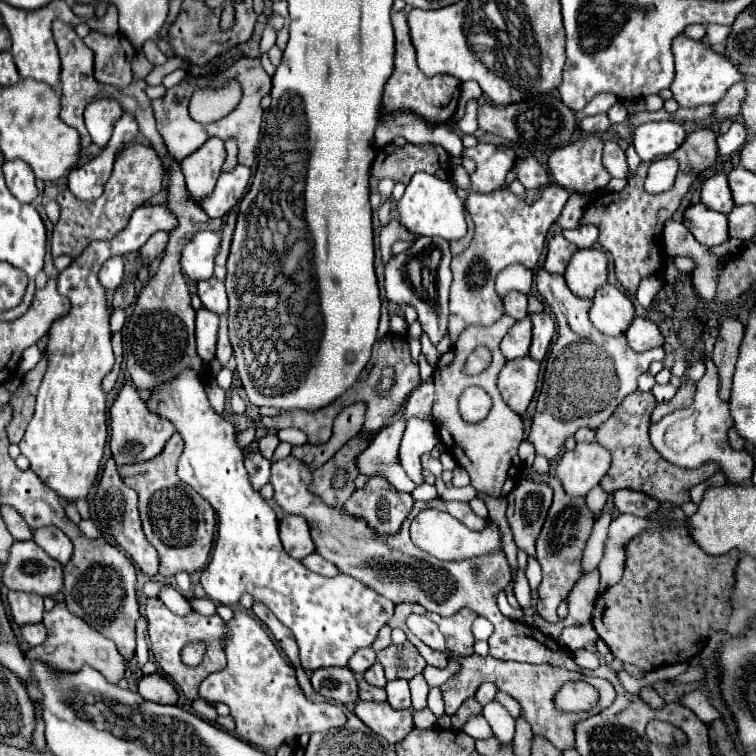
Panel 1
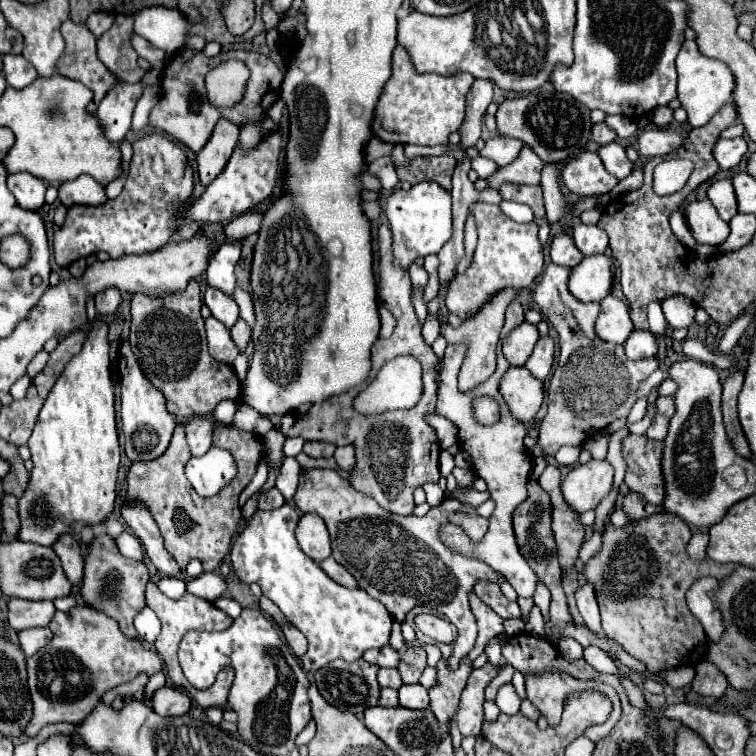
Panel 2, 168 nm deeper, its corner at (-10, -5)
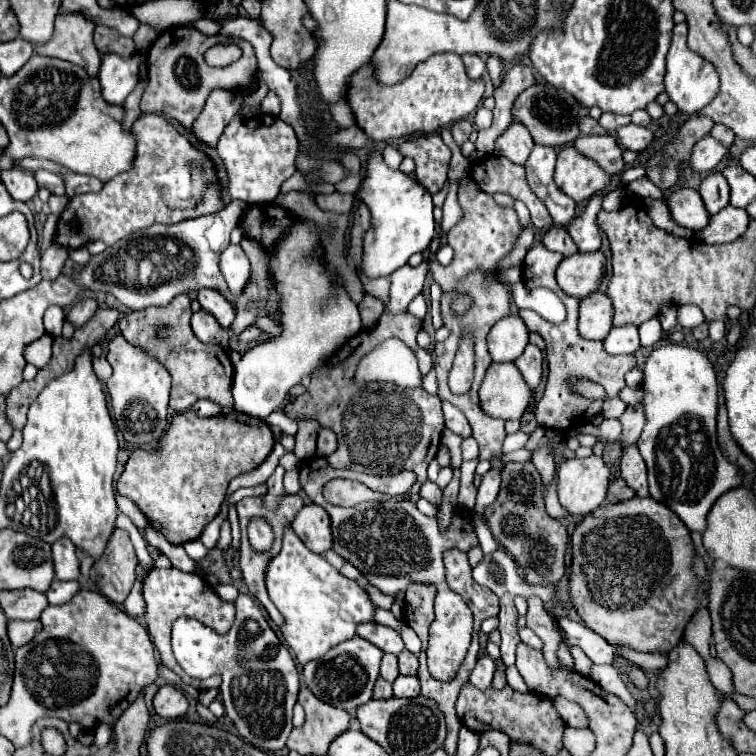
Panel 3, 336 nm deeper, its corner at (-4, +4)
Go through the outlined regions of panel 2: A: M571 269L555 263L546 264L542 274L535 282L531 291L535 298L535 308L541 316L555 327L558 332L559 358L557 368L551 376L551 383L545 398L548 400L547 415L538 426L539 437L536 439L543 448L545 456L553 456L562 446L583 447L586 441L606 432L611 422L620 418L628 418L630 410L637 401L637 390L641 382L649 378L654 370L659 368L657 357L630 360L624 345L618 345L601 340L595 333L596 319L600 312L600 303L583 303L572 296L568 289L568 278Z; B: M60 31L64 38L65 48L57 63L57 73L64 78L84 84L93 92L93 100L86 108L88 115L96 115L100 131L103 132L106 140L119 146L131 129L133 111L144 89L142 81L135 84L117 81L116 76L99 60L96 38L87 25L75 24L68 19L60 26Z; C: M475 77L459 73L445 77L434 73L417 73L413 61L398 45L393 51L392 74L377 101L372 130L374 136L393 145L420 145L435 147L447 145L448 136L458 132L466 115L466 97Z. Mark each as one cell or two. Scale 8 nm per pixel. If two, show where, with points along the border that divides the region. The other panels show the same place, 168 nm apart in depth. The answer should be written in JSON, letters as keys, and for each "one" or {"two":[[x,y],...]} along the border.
{"A":"one","B":{"two":[[118,81],[100,100],[95,110],[96,114]]},"C":"one"}

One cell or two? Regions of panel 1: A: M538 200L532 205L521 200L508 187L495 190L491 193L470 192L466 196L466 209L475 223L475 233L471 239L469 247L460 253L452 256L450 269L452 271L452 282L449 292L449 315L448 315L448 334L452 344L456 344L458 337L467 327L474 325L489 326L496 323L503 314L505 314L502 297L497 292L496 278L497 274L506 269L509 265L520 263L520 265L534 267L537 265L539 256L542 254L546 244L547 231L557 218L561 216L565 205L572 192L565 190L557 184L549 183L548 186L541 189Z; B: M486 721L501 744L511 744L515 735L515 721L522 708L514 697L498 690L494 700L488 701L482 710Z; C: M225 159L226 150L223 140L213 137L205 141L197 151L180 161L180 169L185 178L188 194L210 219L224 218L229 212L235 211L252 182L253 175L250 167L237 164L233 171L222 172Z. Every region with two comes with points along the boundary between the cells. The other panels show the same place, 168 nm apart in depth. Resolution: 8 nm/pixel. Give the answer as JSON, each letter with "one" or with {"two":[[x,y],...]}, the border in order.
{"A":"one","B":{"two":[[494,700],[505,709],[516,719]]},"C":{"two":[[221,171],[211,192],[196,201]]}}

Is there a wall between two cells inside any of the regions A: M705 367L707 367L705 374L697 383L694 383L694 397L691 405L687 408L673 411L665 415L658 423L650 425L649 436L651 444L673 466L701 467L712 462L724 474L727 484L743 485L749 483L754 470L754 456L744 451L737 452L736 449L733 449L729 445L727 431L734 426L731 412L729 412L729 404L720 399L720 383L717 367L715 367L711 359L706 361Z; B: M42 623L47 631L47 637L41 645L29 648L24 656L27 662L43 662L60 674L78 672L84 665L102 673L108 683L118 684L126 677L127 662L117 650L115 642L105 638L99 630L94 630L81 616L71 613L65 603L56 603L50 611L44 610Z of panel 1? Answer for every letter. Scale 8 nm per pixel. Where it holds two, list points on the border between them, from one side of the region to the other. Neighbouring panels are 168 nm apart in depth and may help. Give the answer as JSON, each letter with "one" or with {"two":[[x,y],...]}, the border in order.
{"A":"one","B":"one"}

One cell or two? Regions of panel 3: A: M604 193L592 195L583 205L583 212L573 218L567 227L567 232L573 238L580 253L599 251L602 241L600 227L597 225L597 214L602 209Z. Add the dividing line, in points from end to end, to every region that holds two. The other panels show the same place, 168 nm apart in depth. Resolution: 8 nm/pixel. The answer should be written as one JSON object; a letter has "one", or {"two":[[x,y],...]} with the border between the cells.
{"A":"one"}

